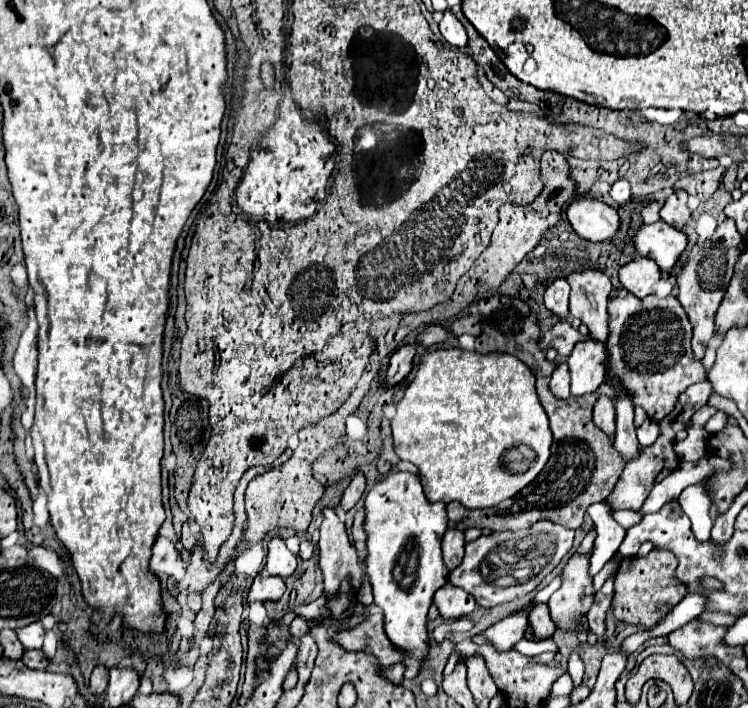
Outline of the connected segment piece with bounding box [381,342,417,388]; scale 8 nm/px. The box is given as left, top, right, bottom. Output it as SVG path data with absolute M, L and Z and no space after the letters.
M413 342L413 344L405 344L399 350L395 350L381 386L391 388L391 386L399 384L411 372L411 362L413 362L413 356L415 356L415 348L417 348L417 344Z

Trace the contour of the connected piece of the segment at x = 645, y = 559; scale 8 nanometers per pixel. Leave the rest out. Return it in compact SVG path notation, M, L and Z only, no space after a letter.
M651 550L647 556L623 558L615 572L613 614L617 620L635 626L655 626L669 610L687 594L683 582L675 582L675 556L669 550Z

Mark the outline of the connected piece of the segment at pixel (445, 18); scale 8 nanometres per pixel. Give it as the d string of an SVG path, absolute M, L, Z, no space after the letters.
M445 10L439 18L439 30L443 34L443 38L457 46L457 48L463 48L467 46L467 32L463 28L463 24L457 20L457 16L451 12L451 10Z

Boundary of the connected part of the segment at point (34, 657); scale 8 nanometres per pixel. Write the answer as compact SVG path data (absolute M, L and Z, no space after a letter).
M27 650L23 656L23 662L29 668L37 668L37 670L47 670L49 668L49 660L43 654L43 650Z

